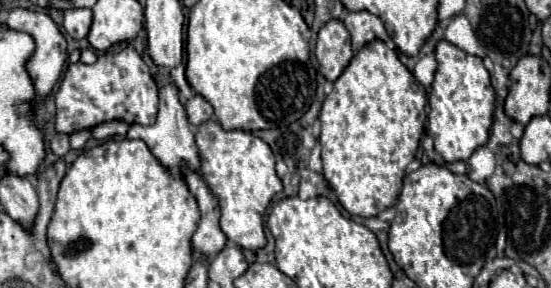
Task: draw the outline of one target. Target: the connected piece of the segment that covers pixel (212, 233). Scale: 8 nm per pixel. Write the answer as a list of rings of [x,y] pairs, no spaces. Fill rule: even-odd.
[[[185,163],[181,165],[185,173],[185,181],[189,185],[189,191],[195,195],[199,209],[201,209],[201,221],[197,231],[193,233],[193,251],[199,257],[215,257],[217,251],[221,251],[227,243],[225,233],[219,227],[219,205],[217,197],[213,197],[211,189],[205,185],[199,173],[191,171]]]

